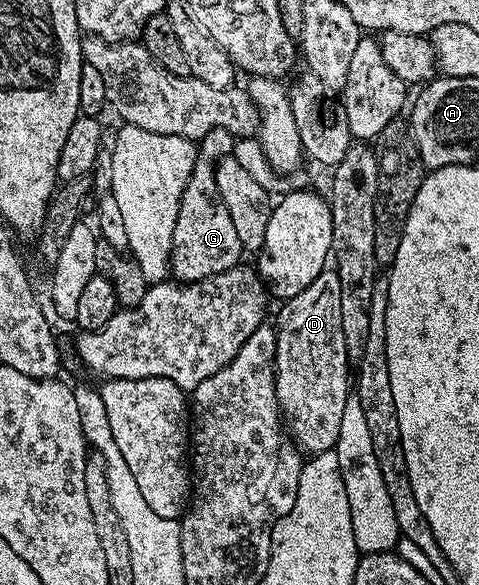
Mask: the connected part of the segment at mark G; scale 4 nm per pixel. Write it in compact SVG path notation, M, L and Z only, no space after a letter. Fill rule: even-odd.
M212 128L197 143L193 170L182 193L181 208L178 210L176 228L173 230L173 252L170 255L171 275L179 283L202 282L241 263L240 256L243 256L244 249L232 216L228 213L227 205L219 194L214 172L219 159L233 155L235 141L236 136L228 132L226 128Z

